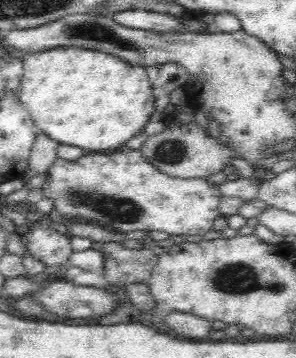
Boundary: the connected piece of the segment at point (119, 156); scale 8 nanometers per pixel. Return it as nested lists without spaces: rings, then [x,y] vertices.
[[[123,146],[120,150],[101,153],[88,152],[82,159],[72,163],[60,158],[49,169],[49,179],[42,187],[44,197],[54,200],[54,209],[65,219],[80,218],[81,221],[91,219],[104,227],[115,227],[126,231],[164,231],[168,235],[204,235],[220,217],[218,201],[223,196],[218,186],[210,186],[204,178],[180,179],[160,173],[148,163],[139,150],[130,150]]]

